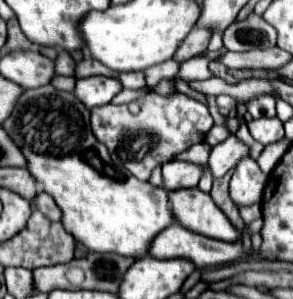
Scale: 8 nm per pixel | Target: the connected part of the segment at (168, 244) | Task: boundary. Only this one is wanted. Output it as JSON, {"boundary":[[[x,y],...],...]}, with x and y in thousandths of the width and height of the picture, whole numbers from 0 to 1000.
{"boundary":[[[604,746],[536,779],[509,819],[509,853],[529,866],[638,860],[672,893],[747,893],[816,866],[857,866],[857,839],[836,853],[816,813],[768,813],[741,799],[659,779]]]}

